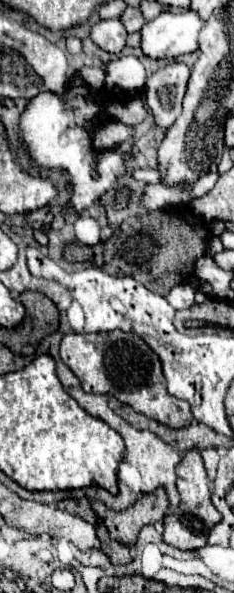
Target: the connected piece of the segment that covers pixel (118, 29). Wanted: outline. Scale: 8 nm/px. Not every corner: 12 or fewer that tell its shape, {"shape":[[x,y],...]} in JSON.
{"shape":[[120,19],[98,21],[90,39],[108,53],[126,45]]}

